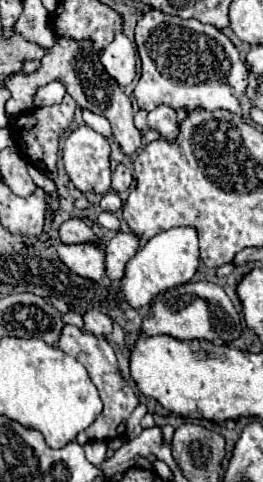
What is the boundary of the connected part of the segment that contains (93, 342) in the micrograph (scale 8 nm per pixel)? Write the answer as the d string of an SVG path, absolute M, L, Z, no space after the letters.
M65 325L63 327L63 333L61 333L61 339L59 339L57 347L63 353L67 353L67 355L71 355L71 357L75 357L77 361L83 363L83 367L89 371L89 377L91 377L93 385L97 387L97 391L101 395L101 401L103 401L103 413L101 413L101 417L87 431L79 433L75 441L79 445L85 445L87 441L105 441L105 439L121 437L125 433L125 421L129 419L129 415L133 413L133 409L139 405L139 399L133 393L133 389L127 387L121 381L121 377L117 375L119 365L117 365L113 347L103 337L95 337L93 333L77 329L75 325Z

